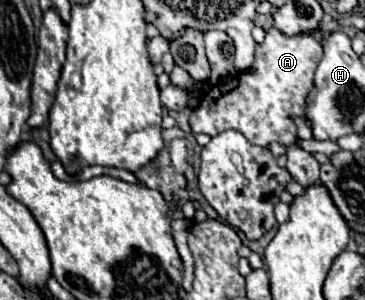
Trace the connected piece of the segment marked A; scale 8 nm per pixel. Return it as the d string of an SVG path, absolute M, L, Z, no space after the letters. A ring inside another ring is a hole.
M275 27L267 29L265 41L257 45L251 69L241 71L231 81L231 89L221 89L219 93L209 91L207 95L211 101L203 97L191 111L189 125L193 133L215 137L225 129L239 129L247 141L259 147L269 147L271 143L281 143L285 147L295 145L297 125L293 119L301 117L309 125L309 119L305 117L305 93L313 89L313 69L317 69L317 61L321 61L323 37L325 33L321 29L293 37L285 37L285 33Z

